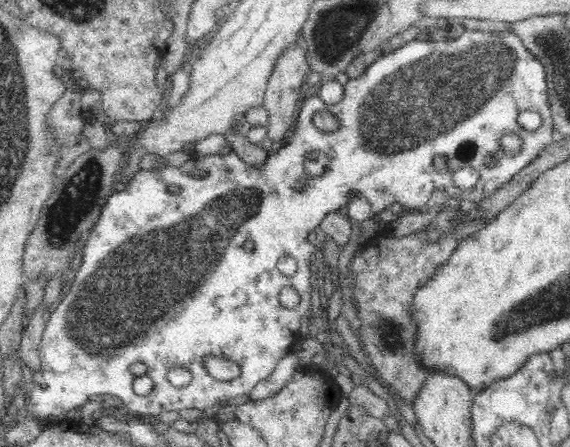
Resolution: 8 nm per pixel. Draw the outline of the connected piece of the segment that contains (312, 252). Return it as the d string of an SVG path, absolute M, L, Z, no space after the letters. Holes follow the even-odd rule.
M464 30L456 41L448 43L437 42L433 45L425 40L410 40L407 44L401 45L395 50L383 53L377 60L374 60L359 76L350 76L349 82L344 86L344 96L337 104L327 105L315 90L303 96L303 101L299 104L295 124L296 130L288 143L282 143L276 146L267 157L262 167L253 167L248 165L235 151L228 154L209 154L202 156L199 153L191 153L191 158L181 166L175 167L163 164L162 169L153 171L153 169L139 169L134 177L127 182L121 189L117 189L107 200L102 208L100 218L97 224L90 230L90 235L81 248L82 262L75 276L75 279L68 290L68 293L61 299L57 308L51 313L50 319L46 322L44 333L40 342L40 368L35 372L32 383L28 387L25 395L20 400L20 408L29 418L52 421L59 414L68 414L75 408L83 406L89 396L95 394L109 394L113 398L121 399L133 417L142 420L154 421L158 414L165 411L180 411L192 409L200 415L212 413L222 399L235 398L241 394L249 395L257 386L258 382L269 378L278 362L289 352L293 351L293 346L299 341L300 324L311 310L311 262L316 259L316 253L320 249L319 243L312 243L307 240L308 235L315 231L317 226L323 222L323 218L329 212L345 211L349 204L349 194L353 192L357 197L362 197L371 205L373 214L380 213L387 207L395 204L397 208L402 207L404 211L419 211L426 208L426 200L433 194L437 188L445 190L447 196L454 197L458 201L471 200L478 203L490 194L497 192L503 184L509 182L517 172L523 170L528 164L531 164L539 153L553 143L552 132L554 122L552 119L551 107L548 103L548 79L545 73L543 63L537 57L529 53L529 49L523 44L521 37L518 37L513 31L483 31L483 30ZM319 110L329 110L339 121L340 127L330 133L322 131L311 124L311 117ZM523 111L535 111L541 115L543 126L535 132L523 128L517 120L517 116ZM505 131L511 131L523 139L523 146L515 154L507 154L500 146L500 138ZM309 152L323 152L329 158L327 167L321 176L311 176L305 171L305 157ZM435 156L447 156L449 159L448 168L445 172L437 171L433 165ZM464 166L471 166L479 172L479 182L471 190L461 190L453 184L453 174ZM199 170L206 170L207 175L203 177L194 177ZM299 181L305 183L305 189L297 191L293 189ZM169 184L179 186L180 192L173 194L167 190ZM247 242L253 244L253 248L247 246ZM281 256L292 256L297 263L297 270L293 275L286 276L277 269L277 260ZM283 288L295 288L299 292L301 302L297 308L289 309L279 303L279 292ZM208 356L219 356L228 358L237 363L240 368L240 374L233 380L215 380L209 376L204 367L204 358ZM142 362L147 366L146 374L153 380L152 391L145 395L137 395L133 391L133 380L136 376L131 371L131 364ZM182 366L191 371L192 381L187 386L175 389L169 382L168 372L172 368Z

